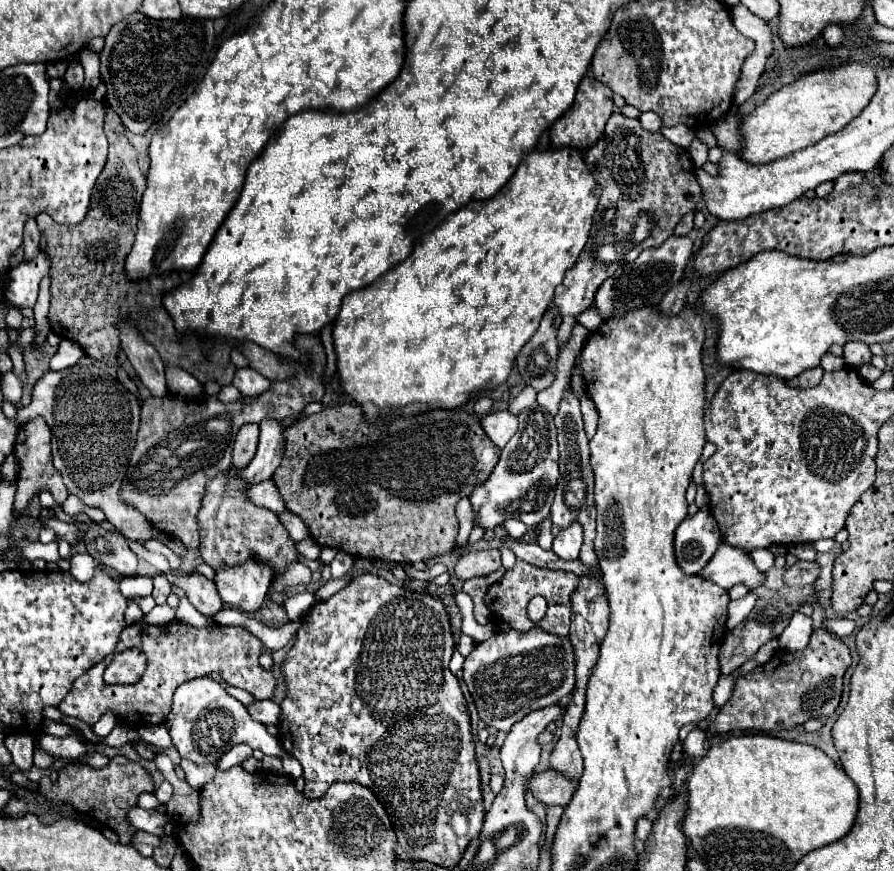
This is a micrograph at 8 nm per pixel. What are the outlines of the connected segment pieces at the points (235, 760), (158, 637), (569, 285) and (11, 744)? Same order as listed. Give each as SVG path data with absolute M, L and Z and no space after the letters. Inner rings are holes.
M235 745L227 755L223 755L223 759L219 759L217 767L219 769L229 769L233 765L241 765L251 755L253 755L251 747L247 747L247 745Z
M173 621L161 627L137 623L123 629L115 653L123 653L127 649L139 649L147 657L147 669L137 683L107 685L103 681L103 671L113 659L113 657L107 657L103 659L103 663L97 663L91 671L87 671L87 675L81 675L73 683L73 689L65 695L59 709L69 717L79 717L91 727L99 721L99 717L107 709L113 709L121 721L135 727L157 725L157 723L163 723L167 715L171 713L171 699L175 689L181 683L197 679L197 677L213 675L213 673L221 675L225 683L249 691L259 701L273 697L275 679L269 671L265 671L259 665L261 641L253 633L249 633L245 627L215 625L213 629L197 629L181 621Z
M621 113L611 115L611 119L607 121L603 139L585 153L585 163L601 189L601 197L599 197L599 205L593 215L593 229L591 229L589 241L587 241L585 249L581 251L575 267L571 271L567 271L563 283L555 289L553 303L559 309L561 319L563 319L563 323L557 331L559 347L563 347L571 339L571 331L577 325L577 317L593 305L595 291L599 289L599 285L607 277L611 277L617 269L635 261L645 249L659 247L659 243L667 241L673 235L675 225L683 219L683 215L695 211L695 205L701 201L701 195L703 195L701 185L695 179L695 169L693 169L689 153L685 149L669 143L661 133L645 131L639 125L639 119L627 119ZM645 217L651 221L651 225L649 225L649 231L643 233L645 239L641 239L641 235L635 235L637 233L635 229L639 223L643 223L641 219L645 219Z
M7 735L5 747L13 755L13 763L21 771L29 771L33 767L33 745L35 739L31 735Z

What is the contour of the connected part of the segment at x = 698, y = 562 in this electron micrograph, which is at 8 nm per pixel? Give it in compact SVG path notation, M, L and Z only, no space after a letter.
M707 509L683 519L675 531L675 559L685 573L699 573L717 551L719 531Z

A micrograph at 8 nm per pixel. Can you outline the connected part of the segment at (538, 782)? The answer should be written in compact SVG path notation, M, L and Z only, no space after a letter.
M547 769L547 771L527 777L525 787L527 787L527 793L531 793L541 803L565 807L571 801L577 789L577 783L565 777L559 777L559 773L553 769Z

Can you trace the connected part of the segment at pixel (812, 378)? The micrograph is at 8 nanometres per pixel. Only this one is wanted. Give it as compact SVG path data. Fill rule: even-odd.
M815 367L815 369L807 369L799 377L787 381L787 385L789 387L795 387L795 389L811 389L811 387L819 385L821 377L823 377L823 369L821 367Z

